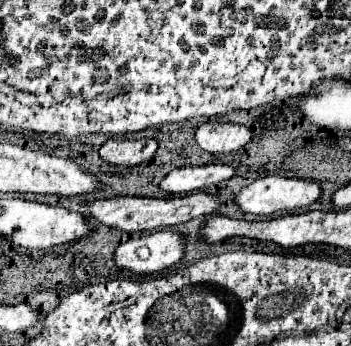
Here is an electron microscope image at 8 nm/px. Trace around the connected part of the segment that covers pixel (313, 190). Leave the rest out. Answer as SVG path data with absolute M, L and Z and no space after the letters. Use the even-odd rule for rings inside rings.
M270 175L254 181L242 189L236 203L244 213L272 215L290 209L302 209L316 203L322 195L320 185L306 179L290 179L282 175Z

